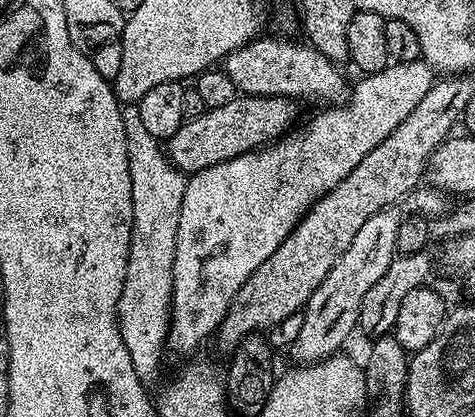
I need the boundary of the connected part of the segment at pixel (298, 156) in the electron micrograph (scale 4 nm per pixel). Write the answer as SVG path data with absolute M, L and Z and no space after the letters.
M422 58L406 63L390 62L389 66L384 67L379 73L365 75L361 77L357 84L354 82L351 87L351 94L344 103L329 105L318 110L321 112L298 135L288 134L286 137L260 149L248 151L239 157L231 157L219 165L211 165L202 171L192 172L186 178L185 188L183 189L183 205L179 209L177 236L175 237L173 305L169 312L169 337L167 340L167 347L170 352L173 350L178 351L181 355L189 355L208 335L210 338L216 332L223 321L223 317L227 317L227 309L231 309L231 301L235 301L235 293L239 293L239 289L243 289L247 277L251 277L251 273L255 273L255 269L259 269L259 265L263 265L263 261L267 261L267 257L271 257L271 253L275 253L275 249L279 249L279 245L283 245L285 238L296 229L297 222L304 217L317 200L323 198L331 189L335 189L335 185L339 185L339 181L343 181L343 177L347 177L347 173L351 173L351 169L355 169L355 165L359 165L359 161L363 161L363 157L367 157L367 153L371 153L371 149L375 149L375 145L379 145L379 141L386 139L396 129L399 121L411 117L411 109L415 109L415 105L419 105L419 101L423 101L423 97L427 97L433 82L435 82L434 68L430 67Z

